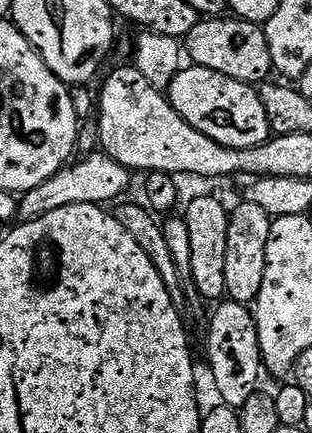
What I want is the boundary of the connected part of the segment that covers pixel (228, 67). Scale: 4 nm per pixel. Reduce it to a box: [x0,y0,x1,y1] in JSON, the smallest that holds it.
[185,18,272,86]

